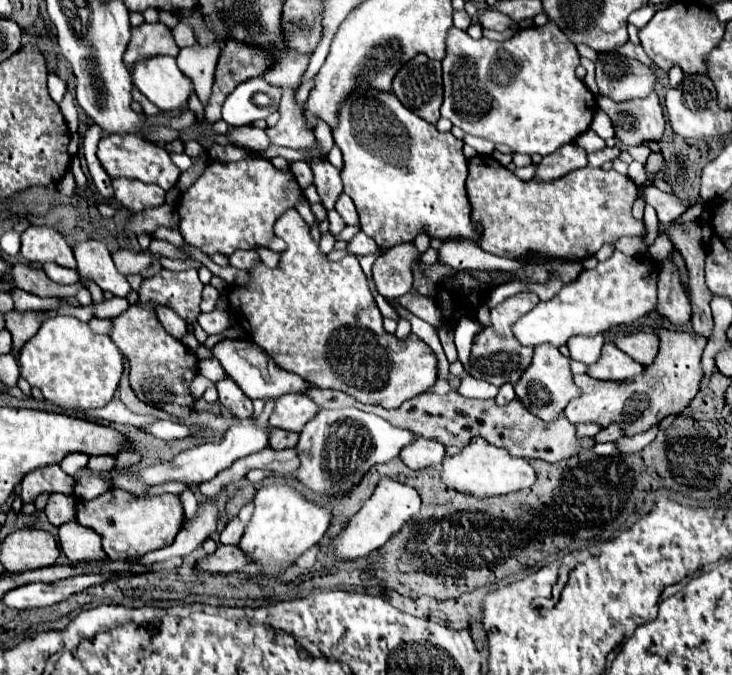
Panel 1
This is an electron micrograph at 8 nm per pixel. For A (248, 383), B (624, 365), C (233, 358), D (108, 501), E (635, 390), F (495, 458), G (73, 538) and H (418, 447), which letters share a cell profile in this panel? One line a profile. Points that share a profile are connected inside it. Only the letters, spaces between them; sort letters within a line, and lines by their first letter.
A C
B
D
E
F
G
H

